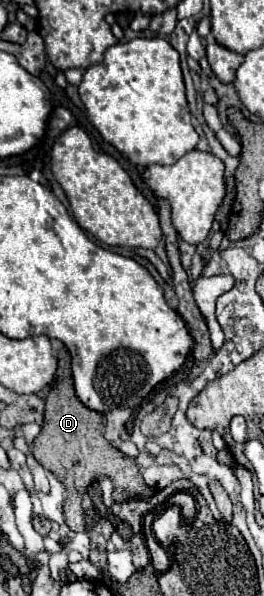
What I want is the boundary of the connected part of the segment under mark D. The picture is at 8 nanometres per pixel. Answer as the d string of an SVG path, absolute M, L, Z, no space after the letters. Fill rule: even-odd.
M67 350L59 352L59 368L55 374L55 382L45 400L45 420L41 426L41 434L33 442L31 452L45 470L51 470L59 478L59 482L67 486L67 500L63 506L63 516L65 516L65 524L73 532L85 530L85 520L81 514L81 498L94 480L102 478L113 480L115 502L145 498L153 494L153 490L145 486L135 462L123 452L119 452L117 448L113 448L103 438L103 416L89 410L75 396L73 378L71 378L71 360L69 360ZM69 444L75 444L75 446L69 446ZM55 452L57 452L57 458L55 458Z

